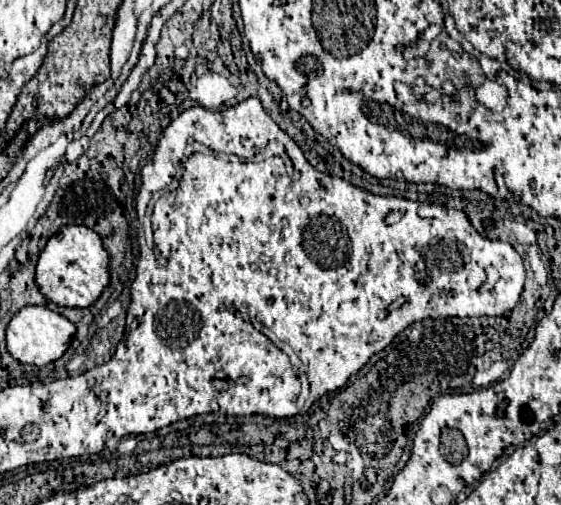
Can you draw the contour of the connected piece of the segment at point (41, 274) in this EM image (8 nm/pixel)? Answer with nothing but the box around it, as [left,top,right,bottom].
[35,225,109,307]

